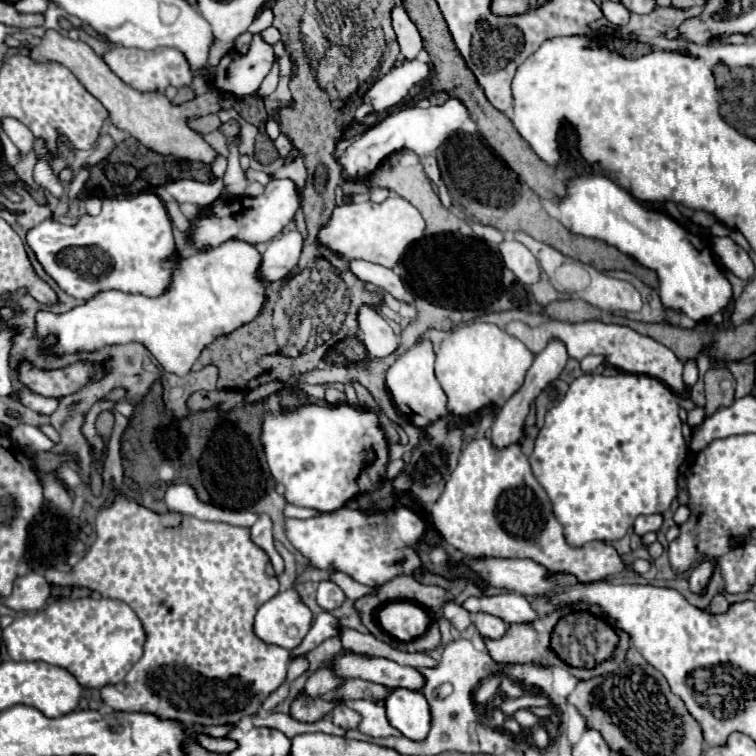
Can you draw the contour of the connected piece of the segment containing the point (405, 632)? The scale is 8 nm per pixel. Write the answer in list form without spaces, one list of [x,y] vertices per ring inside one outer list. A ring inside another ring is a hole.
[[[390,602],[380,608],[378,622],[394,638],[408,642],[426,632],[430,614],[414,602]]]

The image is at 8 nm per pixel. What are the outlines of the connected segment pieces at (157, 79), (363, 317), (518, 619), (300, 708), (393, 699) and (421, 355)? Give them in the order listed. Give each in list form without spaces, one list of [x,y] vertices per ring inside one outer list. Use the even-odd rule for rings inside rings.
[[[114,46],[106,56],[104,62],[110,66],[110,70],[124,80],[128,86],[140,90],[140,92],[164,92],[168,86],[188,86],[190,76],[174,76],[174,48],[156,48],[156,50],[140,50],[140,48],[126,48],[126,46]]]
[[[368,304],[360,306],[356,312],[356,320],[362,332],[362,342],[370,356],[382,358],[382,356],[392,354],[398,348],[396,334],[392,332],[384,316],[380,316],[380,312],[376,312],[372,306]]]
[[[502,592],[498,596],[490,598],[468,598],[462,604],[468,612],[488,612],[494,616],[500,616],[506,624],[524,624],[538,618],[532,604],[526,600],[526,596],[516,592]]]
[[[298,696],[292,706],[290,706],[290,716],[294,720],[300,722],[316,722],[320,718],[324,718],[326,714],[332,712],[336,704],[330,700],[322,700],[322,698],[308,698],[308,696]]]
[[[390,688],[384,698],[388,722],[410,740],[424,740],[430,730],[430,706],[422,692]]]
[[[418,338],[418,342],[388,368],[386,386],[400,414],[414,426],[420,426],[420,422],[434,422],[446,416],[446,396],[434,376],[434,348],[430,340]]]

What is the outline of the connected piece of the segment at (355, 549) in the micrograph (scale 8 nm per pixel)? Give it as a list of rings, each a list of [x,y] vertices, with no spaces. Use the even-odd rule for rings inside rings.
[[[342,508],[338,512],[322,514],[322,516],[308,518],[308,520],[286,520],[284,532],[286,532],[286,538],[292,542],[292,546],[314,568],[328,570],[328,572],[338,570],[338,572],[348,574],[350,578],[354,578],[360,584],[382,586],[396,576],[412,576],[416,572],[416,568],[422,566],[422,560],[420,560],[418,550],[416,550],[416,544],[420,542],[422,534],[424,534],[422,518],[408,508],[394,508],[394,510],[398,510],[398,512],[392,512],[392,514],[386,514],[386,512],[362,514],[360,510],[354,510],[354,508]]]

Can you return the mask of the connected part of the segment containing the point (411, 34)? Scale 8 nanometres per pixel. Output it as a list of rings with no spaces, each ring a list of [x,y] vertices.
[[[396,6],[392,10],[392,26],[400,44],[400,54],[404,60],[414,60],[418,56],[418,52],[424,48],[422,38],[418,34],[416,24],[408,18],[406,10],[402,6]]]

